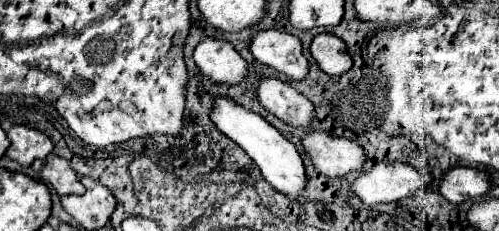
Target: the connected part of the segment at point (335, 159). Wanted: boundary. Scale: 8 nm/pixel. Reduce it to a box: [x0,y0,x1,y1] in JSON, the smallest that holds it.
[302,131,366,177]

